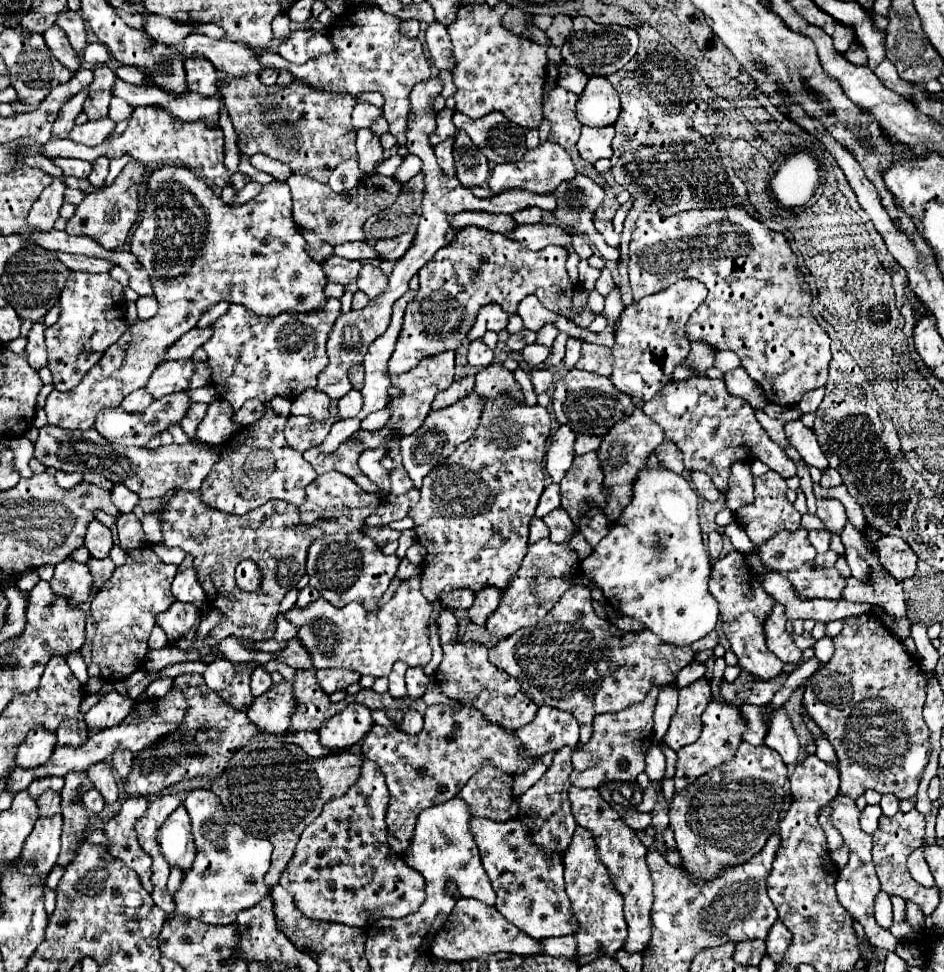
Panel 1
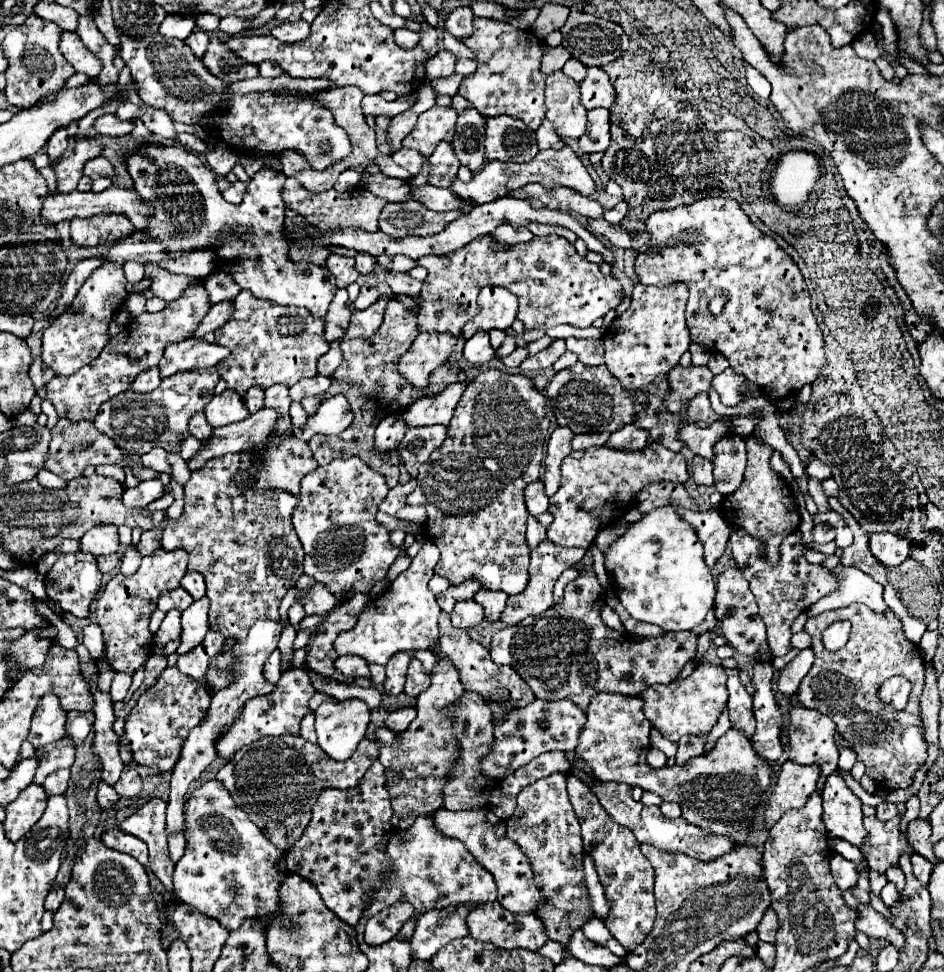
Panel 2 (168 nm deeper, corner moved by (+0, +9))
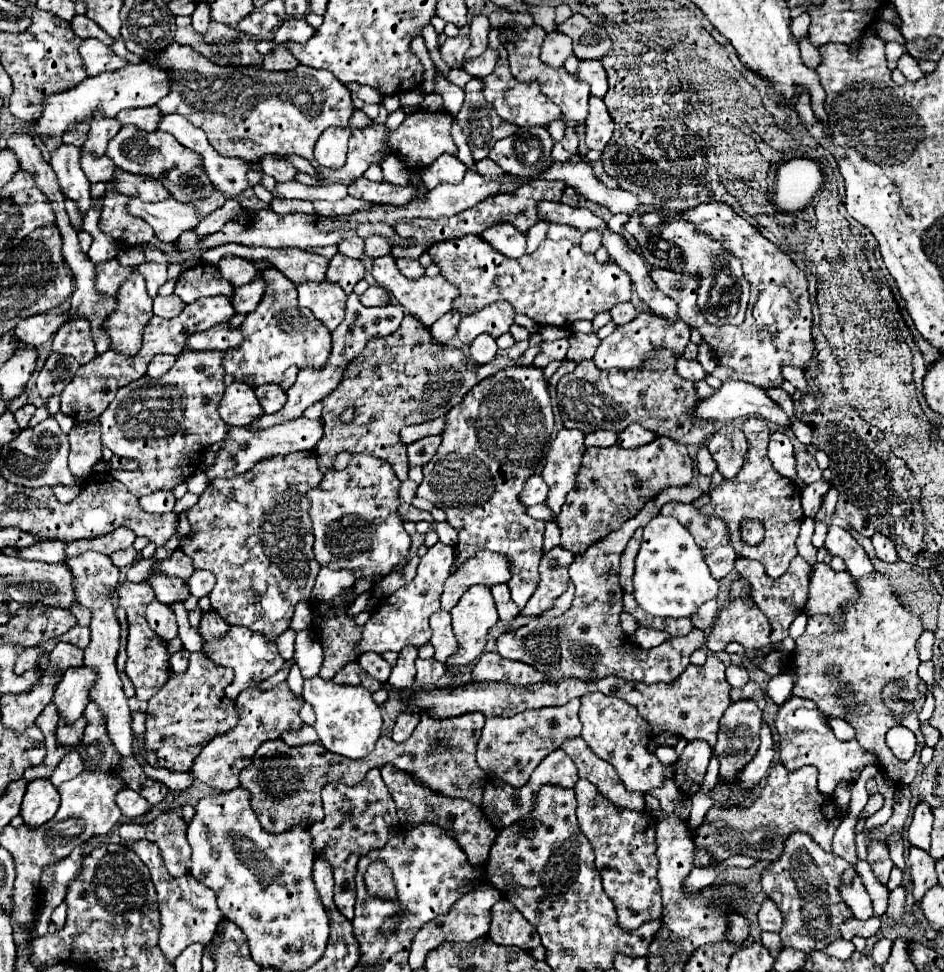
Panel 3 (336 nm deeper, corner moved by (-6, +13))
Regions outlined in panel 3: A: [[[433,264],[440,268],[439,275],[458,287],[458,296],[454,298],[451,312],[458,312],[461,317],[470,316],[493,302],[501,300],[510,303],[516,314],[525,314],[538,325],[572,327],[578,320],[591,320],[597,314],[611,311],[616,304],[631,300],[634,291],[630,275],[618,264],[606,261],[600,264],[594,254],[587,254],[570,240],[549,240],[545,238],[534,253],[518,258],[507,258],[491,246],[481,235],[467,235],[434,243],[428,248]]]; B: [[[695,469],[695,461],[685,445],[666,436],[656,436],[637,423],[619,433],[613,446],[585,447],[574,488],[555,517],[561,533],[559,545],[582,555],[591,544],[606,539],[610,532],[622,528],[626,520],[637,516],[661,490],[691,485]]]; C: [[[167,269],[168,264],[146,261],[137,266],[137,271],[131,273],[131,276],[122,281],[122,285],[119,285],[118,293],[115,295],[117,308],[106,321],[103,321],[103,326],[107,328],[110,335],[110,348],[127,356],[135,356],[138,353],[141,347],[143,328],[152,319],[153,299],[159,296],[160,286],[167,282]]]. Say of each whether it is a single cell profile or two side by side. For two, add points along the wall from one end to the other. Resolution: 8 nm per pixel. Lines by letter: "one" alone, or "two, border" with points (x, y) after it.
A: one
B: two, border (657, 437), (647, 443), (630, 448), (616, 443)
C: two, border (136, 271), (143, 278), (146, 293), (152, 299)

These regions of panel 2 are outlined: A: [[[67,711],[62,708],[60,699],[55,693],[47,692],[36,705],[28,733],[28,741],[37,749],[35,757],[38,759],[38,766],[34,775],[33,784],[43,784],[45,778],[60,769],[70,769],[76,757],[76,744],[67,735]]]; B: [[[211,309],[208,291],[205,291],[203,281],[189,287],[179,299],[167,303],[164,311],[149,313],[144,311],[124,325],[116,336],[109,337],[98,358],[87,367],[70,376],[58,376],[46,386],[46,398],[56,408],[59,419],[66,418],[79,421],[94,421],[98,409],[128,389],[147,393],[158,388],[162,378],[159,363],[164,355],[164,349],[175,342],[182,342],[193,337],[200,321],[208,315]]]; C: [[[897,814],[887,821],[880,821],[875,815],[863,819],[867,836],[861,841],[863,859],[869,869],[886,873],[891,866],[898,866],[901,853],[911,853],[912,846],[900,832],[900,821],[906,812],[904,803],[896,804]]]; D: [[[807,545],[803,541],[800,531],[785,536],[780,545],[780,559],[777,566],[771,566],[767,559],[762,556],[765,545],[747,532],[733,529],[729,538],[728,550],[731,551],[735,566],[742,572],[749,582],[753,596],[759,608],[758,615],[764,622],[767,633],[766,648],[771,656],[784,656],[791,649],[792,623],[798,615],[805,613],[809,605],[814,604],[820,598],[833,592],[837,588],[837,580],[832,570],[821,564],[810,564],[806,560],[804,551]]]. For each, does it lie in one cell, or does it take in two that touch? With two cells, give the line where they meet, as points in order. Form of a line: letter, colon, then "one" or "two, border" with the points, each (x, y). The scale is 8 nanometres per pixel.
A: two, border (66, 735), (45, 746), (36, 748)
B: two, border (158, 365), (153, 364), (145, 368), (131, 382), (131, 388)
C: one
D: one

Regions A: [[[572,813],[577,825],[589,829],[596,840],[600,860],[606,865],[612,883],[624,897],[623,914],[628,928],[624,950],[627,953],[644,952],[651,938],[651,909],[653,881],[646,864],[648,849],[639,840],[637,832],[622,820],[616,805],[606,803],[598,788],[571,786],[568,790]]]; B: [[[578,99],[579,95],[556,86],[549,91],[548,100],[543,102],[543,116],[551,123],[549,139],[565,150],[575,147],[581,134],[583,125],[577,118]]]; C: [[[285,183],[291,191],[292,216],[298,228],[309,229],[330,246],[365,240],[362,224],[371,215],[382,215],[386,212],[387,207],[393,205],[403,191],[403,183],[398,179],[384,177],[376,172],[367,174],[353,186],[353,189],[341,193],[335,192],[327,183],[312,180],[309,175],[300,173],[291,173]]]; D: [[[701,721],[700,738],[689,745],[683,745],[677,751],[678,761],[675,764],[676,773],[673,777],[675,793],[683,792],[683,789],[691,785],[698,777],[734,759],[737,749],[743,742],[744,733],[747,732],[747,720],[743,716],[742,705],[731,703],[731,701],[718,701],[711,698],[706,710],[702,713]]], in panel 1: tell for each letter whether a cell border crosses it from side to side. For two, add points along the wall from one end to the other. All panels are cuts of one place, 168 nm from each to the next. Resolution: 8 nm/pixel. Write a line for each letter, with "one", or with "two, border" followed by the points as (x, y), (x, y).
A: one
B: one
C: one
D: one

